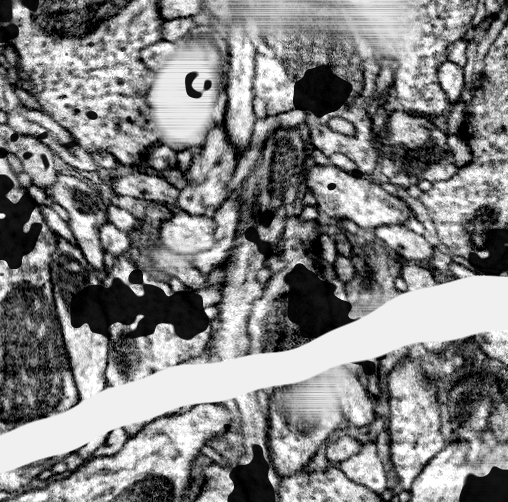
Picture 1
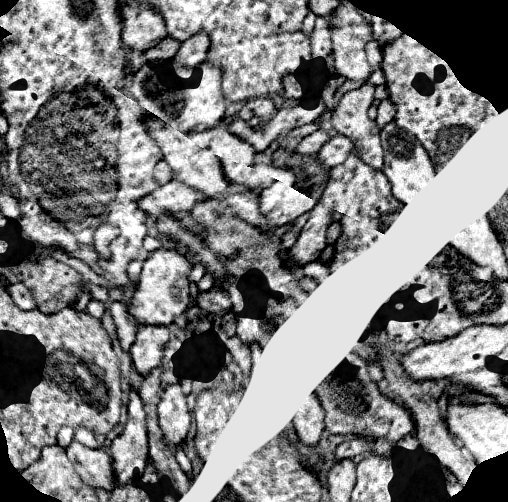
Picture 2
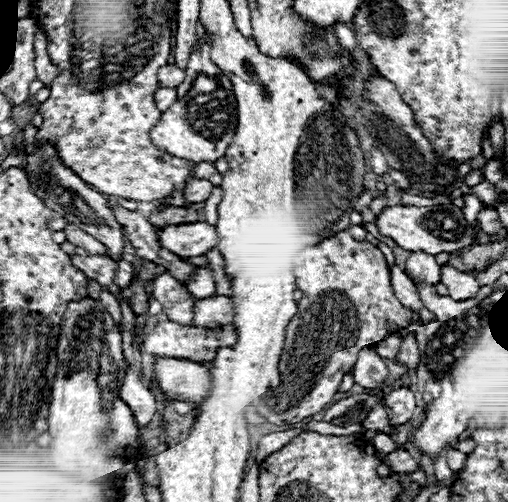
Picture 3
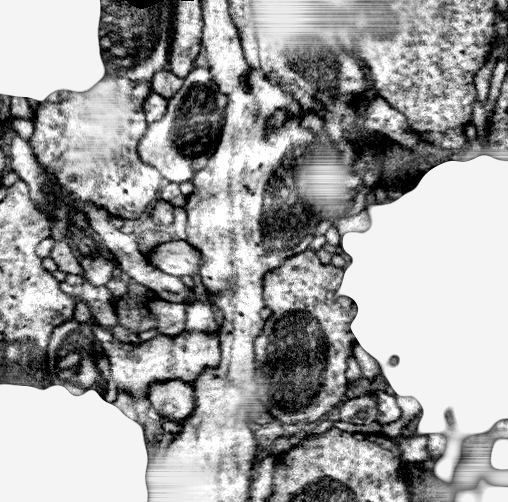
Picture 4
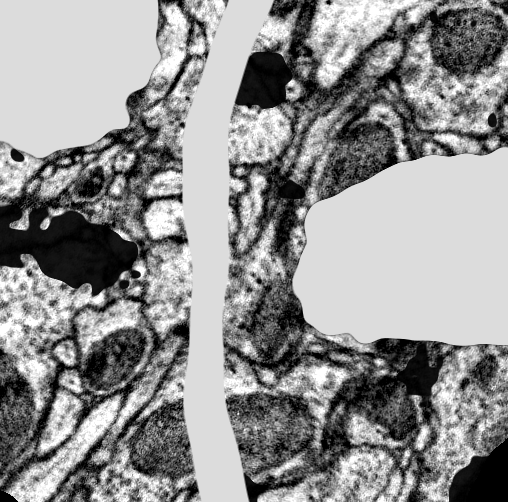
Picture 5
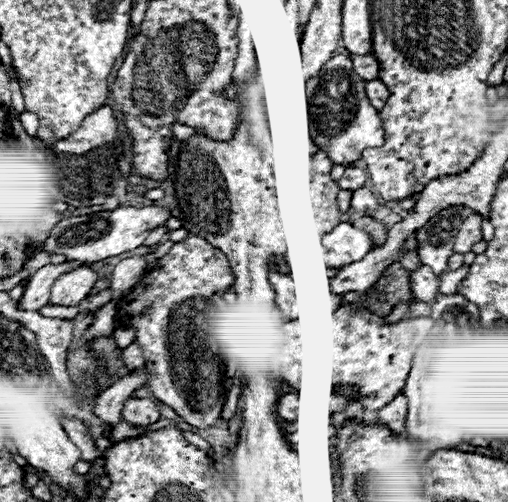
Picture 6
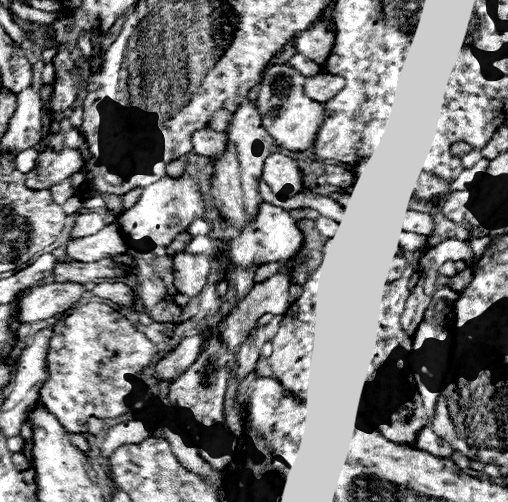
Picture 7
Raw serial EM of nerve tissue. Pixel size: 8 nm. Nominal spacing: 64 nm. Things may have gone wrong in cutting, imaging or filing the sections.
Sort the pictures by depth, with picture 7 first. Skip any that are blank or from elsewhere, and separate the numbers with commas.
7, 2, 1, 5, 6, 4, 3

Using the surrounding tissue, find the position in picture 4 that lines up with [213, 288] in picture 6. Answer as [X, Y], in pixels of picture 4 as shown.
[279, 305]

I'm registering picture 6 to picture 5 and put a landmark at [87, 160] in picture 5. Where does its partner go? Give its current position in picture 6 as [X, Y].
[457, 255]

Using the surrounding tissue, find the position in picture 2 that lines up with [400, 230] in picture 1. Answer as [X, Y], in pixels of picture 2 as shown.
[142, 343]

